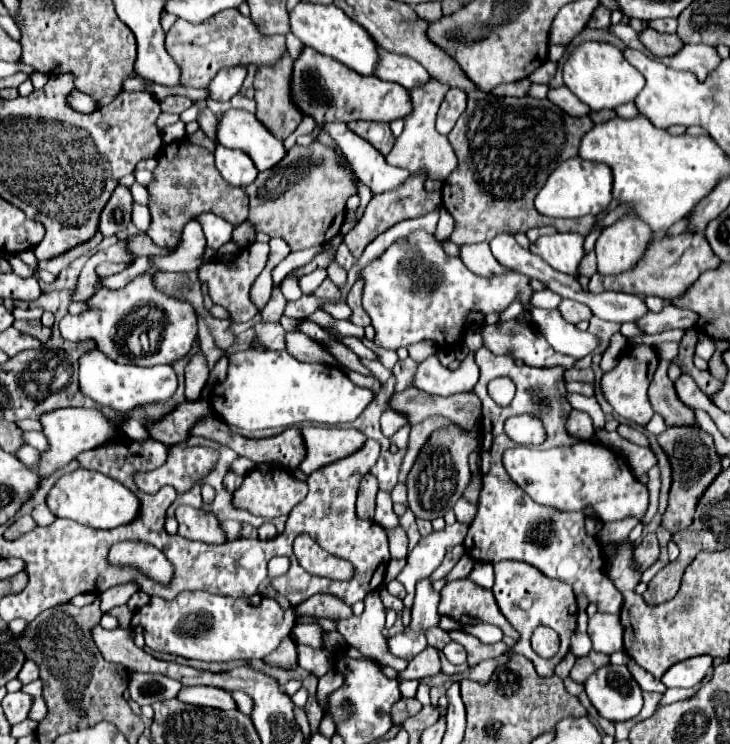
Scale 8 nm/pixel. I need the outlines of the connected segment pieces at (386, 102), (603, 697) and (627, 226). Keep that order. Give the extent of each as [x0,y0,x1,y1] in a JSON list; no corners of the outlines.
[[291,46,411,126],[585,664,643,722],[595,216,653,274]]

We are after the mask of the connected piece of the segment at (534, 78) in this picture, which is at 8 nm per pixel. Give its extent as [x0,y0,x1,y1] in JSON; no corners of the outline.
[529,60,557,84]

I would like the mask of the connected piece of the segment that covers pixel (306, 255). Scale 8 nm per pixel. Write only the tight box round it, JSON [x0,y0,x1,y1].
[273,245,325,284]

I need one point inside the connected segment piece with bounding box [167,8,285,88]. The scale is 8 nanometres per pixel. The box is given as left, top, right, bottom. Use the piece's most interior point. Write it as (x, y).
(227, 39)

